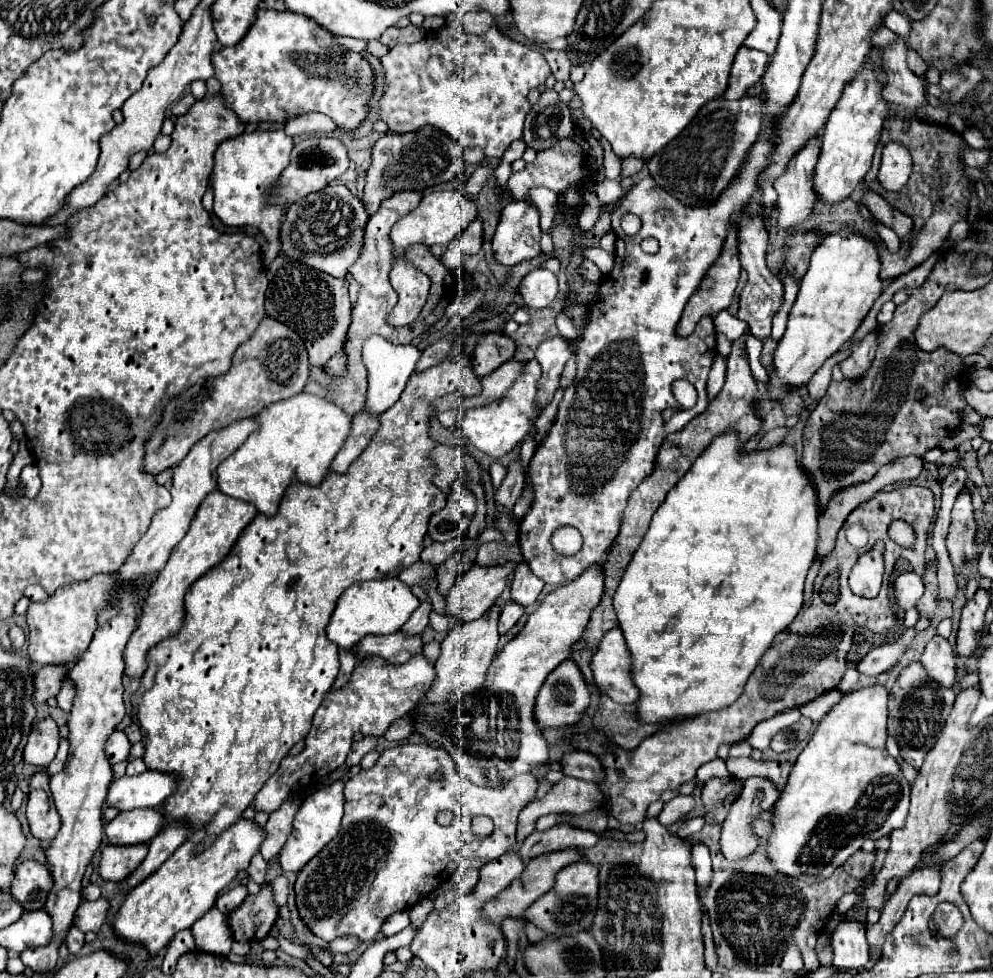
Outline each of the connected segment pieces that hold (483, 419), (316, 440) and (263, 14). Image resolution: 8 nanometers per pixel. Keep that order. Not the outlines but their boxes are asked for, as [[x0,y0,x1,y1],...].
[[457,359,541,459],[217,393,351,517],[213,9,373,131]]

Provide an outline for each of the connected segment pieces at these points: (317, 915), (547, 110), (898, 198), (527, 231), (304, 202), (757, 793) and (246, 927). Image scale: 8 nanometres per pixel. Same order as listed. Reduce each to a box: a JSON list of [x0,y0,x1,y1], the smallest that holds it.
[[295,745,538,943],[523,89,575,151],[865,115,969,281],[493,201,541,265],[281,185,367,277],[721,777,779,861],[229,885,279,943]]

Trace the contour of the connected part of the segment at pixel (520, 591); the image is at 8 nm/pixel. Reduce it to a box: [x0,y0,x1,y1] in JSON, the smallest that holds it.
[511,561,543,607]

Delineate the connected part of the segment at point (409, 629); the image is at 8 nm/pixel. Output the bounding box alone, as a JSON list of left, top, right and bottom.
[401,601,431,637]

